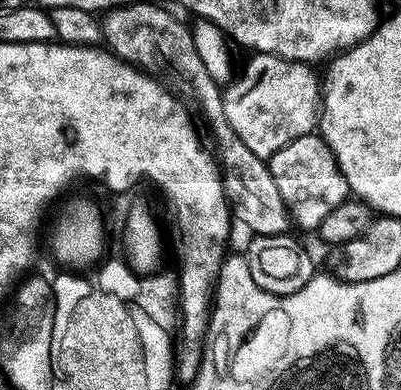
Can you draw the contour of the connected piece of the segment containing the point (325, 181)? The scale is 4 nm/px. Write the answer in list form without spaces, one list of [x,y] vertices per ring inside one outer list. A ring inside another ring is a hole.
[[[319,133],[298,136],[298,140],[274,152],[274,156],[267,159],[267,163],[270,176],[274,176],[278,192],[282,192],[291,219],[304,230],[315,231],[322,224],[322,220],[326,220],[326,215],[338,208],[338,204],[349,201],[350,191],[346,176],[342,176],[334,152],[330,152]]]

